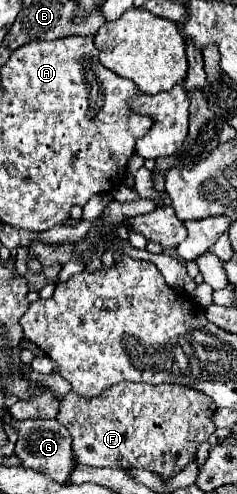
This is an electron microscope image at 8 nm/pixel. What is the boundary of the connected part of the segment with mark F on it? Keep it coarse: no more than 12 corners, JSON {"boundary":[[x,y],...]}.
{"boundary":[[120,382],[56,420],[80,464],[170,478],[214,434],[212,398]]}

